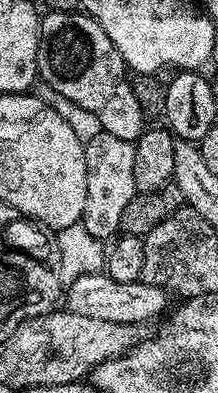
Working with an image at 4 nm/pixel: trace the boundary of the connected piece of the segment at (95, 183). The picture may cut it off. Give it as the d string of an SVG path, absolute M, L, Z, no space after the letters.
M107 131L85 144L86 176L88 177L88 193L84 197L84 213L81 223L92 237L110 241L119 234L120 217L124 217L124 209L134 196L134 178L132 177L132 161L134 160L134 144L120 141L120 137L112 137Z

